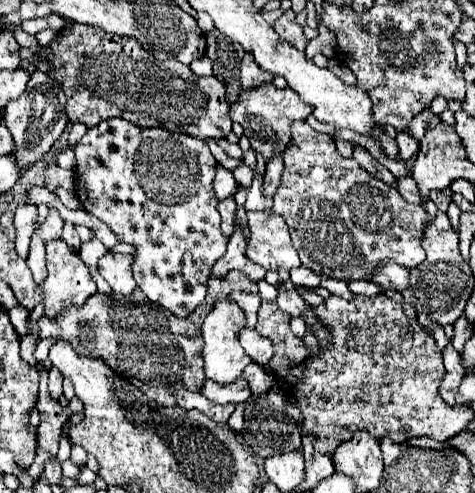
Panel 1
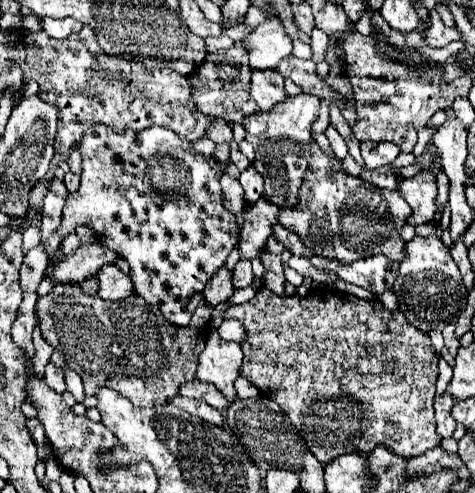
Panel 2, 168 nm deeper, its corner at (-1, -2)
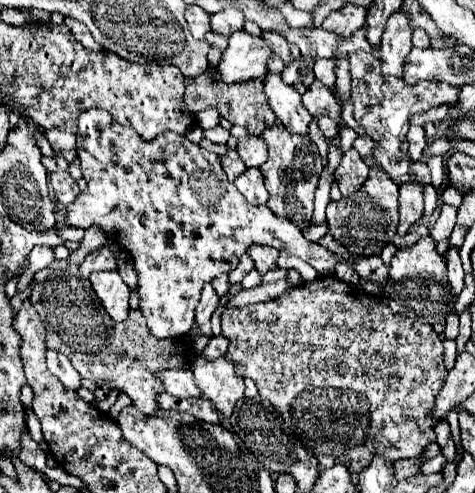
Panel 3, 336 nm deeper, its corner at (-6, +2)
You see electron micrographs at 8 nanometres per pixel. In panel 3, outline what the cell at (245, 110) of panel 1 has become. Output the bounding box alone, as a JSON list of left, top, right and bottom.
[259,122,323,230]

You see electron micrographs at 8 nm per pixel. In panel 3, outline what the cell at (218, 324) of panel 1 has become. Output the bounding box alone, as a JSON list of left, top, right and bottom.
[193,356,243,418]

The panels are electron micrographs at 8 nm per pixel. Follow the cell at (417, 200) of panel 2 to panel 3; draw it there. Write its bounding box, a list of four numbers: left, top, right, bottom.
[397,184,423,236]

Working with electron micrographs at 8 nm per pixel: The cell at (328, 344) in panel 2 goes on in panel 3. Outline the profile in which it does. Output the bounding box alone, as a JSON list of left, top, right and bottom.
[221,278,447,476]

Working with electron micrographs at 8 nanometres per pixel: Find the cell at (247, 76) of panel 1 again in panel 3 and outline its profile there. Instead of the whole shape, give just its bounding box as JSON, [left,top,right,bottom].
[265,74,311,134]

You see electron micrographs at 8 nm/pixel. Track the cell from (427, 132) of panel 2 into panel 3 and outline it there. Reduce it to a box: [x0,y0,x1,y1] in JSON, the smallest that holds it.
[407,126,427,162]

